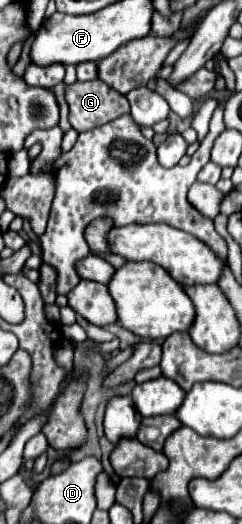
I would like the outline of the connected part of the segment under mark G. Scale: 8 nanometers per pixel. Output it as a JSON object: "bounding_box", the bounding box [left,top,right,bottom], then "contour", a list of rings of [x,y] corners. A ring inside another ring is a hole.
{"bounding_box":[64,80,130,132],"contour":[[[100,80],[74,82],[64,88],[70,108],[68,120],[76,132],[86,132],[124,114],[130,114],[126,96],[118,94]]]}

